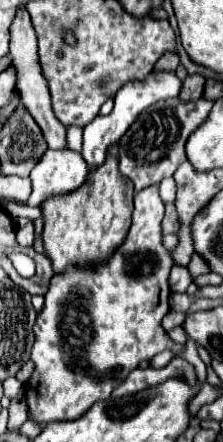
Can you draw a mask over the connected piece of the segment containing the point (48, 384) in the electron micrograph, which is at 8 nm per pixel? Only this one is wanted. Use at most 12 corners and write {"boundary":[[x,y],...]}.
{"boundary":[[157,185],[105,263],[51,277],[29,419],[79,419],[161,327],[171,253]]}

